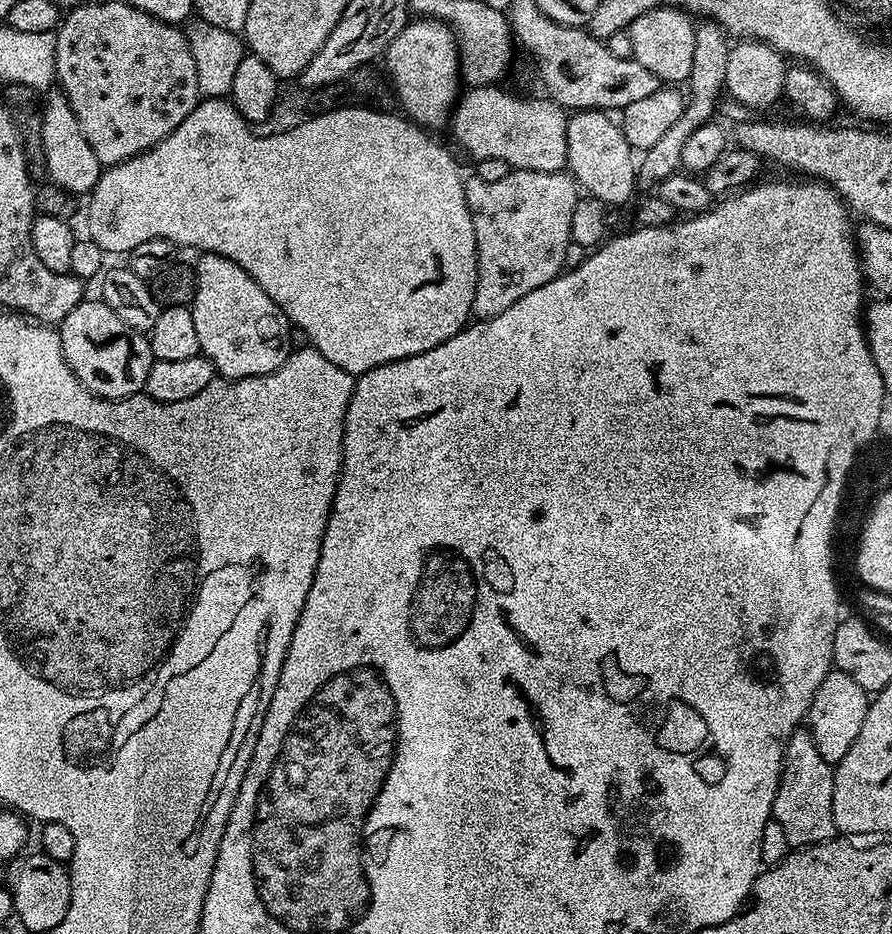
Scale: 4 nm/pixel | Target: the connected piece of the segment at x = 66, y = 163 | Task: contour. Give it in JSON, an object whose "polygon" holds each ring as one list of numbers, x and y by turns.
{"polygon":[[52,90,45,96,48,97,42,100,39,147,44,148,44,164,48,167,48,176,58,187,68,192,91,193,102,171,100,159,94,154,90,142,86,142,86,134,82,134,82,126,63,91]]}

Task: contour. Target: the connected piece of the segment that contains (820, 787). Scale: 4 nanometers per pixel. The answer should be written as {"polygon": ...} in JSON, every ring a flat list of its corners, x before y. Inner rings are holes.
{"polygon":[[797,730,784,745,784,764,780,767,780,785,774,794,772,819,782,826,786,842,793,849,821,844,837,835,834,822,834,768,818,754,814,738,807,730]]}

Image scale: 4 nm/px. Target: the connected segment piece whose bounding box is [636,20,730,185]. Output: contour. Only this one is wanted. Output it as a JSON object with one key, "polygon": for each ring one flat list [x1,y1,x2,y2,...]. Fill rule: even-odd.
{"polygon":[[701,21,696,24,695,46,690,72,686,81,688,99,685,103,683,112,678,120,674,122,654,146,645,151,638,162,636,170,637,179,645,180,646,183,653,185,669,175,675,173,681,167,681,154,687,138,700,124,707,123,713,116,714,104,724,88,726,74,726,58,730,44,722,27,712,21]]}

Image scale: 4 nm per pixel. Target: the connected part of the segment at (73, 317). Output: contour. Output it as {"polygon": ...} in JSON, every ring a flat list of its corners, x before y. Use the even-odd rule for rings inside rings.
{"polygon":[[85,298,78,306,58,325,62,350,68,365,72,368,72,373,84,383,89,392,102,397,103,400,126,400,145,391,150,366,153,362,152,347,148,341,148,336,141,329,132,328,110,305,105,304,103,299]]}

